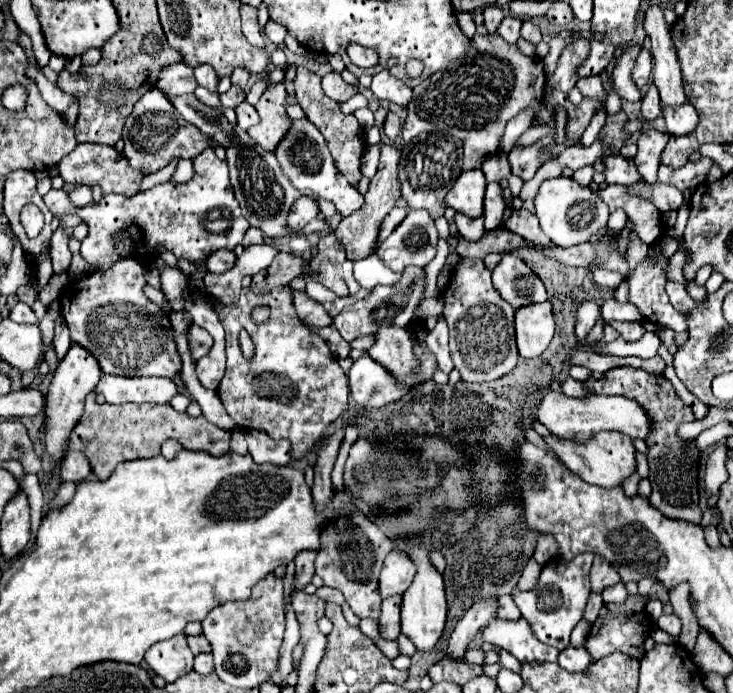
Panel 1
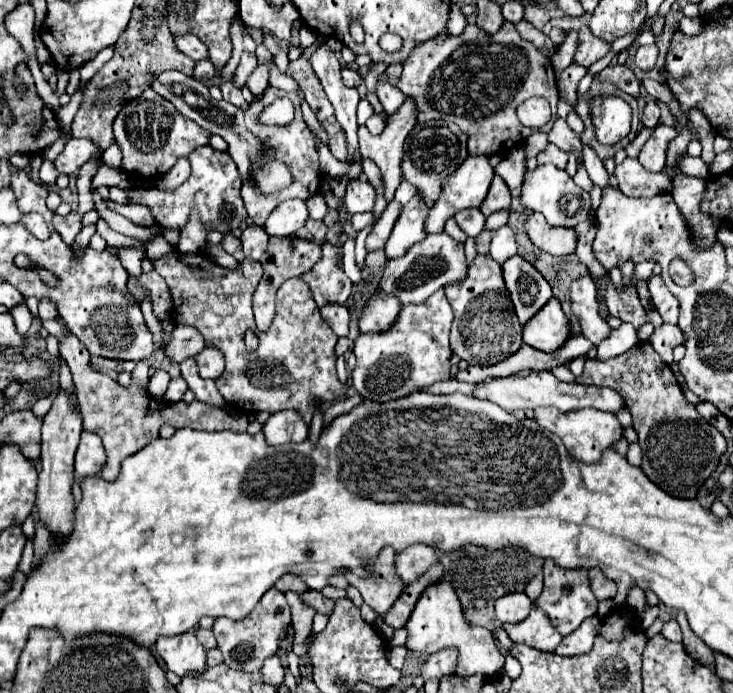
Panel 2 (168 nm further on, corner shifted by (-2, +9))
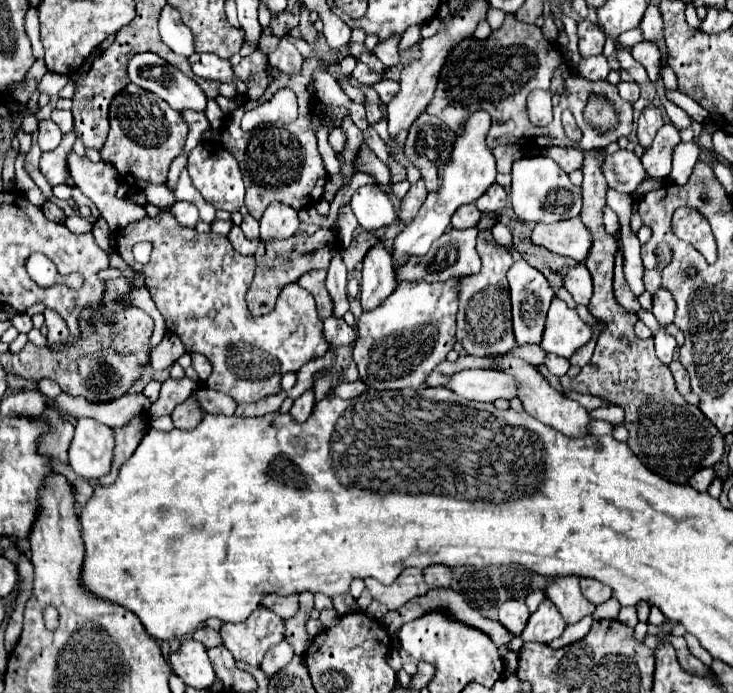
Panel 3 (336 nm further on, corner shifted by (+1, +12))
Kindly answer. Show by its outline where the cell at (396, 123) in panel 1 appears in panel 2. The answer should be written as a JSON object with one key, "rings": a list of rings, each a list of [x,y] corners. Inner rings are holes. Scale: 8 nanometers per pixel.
{"rings":[[[379,83],[377,85],[377,97],[379,97],[387,117],[393,115],[403,105],[403,99],[405,99],[405,95],[391,83]]]}

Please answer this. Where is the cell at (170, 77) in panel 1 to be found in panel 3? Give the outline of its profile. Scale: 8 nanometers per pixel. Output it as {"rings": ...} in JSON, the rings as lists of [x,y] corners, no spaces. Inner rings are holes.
{"rings":[[[192,54],[188,60],[190,60],[192,72],[196,76],[206,78],[206,80],[218,80],[218,82],[234,84],[237,95],[245,95],[247,86],[240,78],[236,78],[232,74],[232,64],[228,60],[222,60],[222,58],[212,56],[212,54]]]}

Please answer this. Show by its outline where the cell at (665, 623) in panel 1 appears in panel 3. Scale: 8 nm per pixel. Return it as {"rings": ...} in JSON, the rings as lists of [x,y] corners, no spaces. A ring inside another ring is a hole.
{"rings":[[[658,634],[658,638],[666,638],[666,640],[674,646],[682,670],[686,670],[686,672],[690,672],[690,674],[694,674],[694,676],[712,676],[712,674],[714,674],[714,672],[710,670],[710,666],[702,664],[696,656],[692,656],[692,652],[688,650],[684,638],[676,638],[676,636],[670,636],[670,634]]]}

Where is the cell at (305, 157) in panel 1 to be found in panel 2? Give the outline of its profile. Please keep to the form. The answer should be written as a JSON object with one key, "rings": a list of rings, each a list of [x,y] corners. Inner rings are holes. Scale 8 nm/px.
{"rings":[[[349,179],[345,185],[345,195],[337,199],[337,207],[345,207],[347,213],[371,211],[375,205],[375,189],[371,183],[361,179]]]}

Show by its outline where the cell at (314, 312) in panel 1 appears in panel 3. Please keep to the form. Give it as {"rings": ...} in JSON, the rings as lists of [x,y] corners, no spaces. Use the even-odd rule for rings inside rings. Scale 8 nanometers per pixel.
{"rings":[[[330,316],[328,320],[324,320],[324,338],[330,348],[338,348],[352,344],[356,340],[356,332],[344,320],[336,320]]]}

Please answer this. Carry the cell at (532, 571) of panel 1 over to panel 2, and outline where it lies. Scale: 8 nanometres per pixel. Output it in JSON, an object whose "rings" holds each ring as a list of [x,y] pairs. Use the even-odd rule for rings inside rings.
{"rings":[[[541,571],[527,583],[527,587],[525,587],[525,593],[529,595],[529,599],[533,601],[533,599],[537,599],[539,597],[539,591],[543,589],[543,575],[541,575]]]}

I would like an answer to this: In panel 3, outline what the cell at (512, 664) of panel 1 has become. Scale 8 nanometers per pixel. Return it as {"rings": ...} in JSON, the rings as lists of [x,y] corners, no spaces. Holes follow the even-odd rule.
{"rings":[[[452,588],[430,590],[428,596],[422,596],[422,598],[410,600],[408,604],[404,604],[404,608],[398,608],[398,610],[392,610],[392,612],[386,612],[384,618],[382,618],[382,622],[384,622],[384,626],[388,628],[388,632],[398,632],[406,622],[412,622],[412,620],[416,620],[416,618],[420,618],[420,616],[424,616],[424,614],[428,614],[428,612],[434,612],[434,610],[446,612],[448,616],[452,616],[452,620],[462,622],[462,624],[466,624],[466,626],[470,626],[470,628],[476,628],[476,630],[480,630],[480,632],[486,632],[486,634],[490,636],[490,640],[492,640],[496,646],[504,646],[504,644],[508,644],[508,642],[514,638],[514,636],[512,636],[512,634],[510,634],[500,622],[488,620],[488,618],[484,618],[478,610],[470,608],[470,606],[466,604],[466,600],[464,600],[460,594],[456,594]]]}

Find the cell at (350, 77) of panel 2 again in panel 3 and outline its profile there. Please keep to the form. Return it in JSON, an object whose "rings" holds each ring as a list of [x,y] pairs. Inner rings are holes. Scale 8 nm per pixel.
{"rings":[[[358,62],[356,64],[356,70],[352,72],[352,80],[354,82],[358,82],[358,84],[374,84],[374,82],[378,82],[378,80],[382,80],[384,76],[386,76],[386,72],[388,72],[390,68],[384,68],[384,72],[374,72],[370,66],[366,66],[366,64],[362,64],[362,62]]]}

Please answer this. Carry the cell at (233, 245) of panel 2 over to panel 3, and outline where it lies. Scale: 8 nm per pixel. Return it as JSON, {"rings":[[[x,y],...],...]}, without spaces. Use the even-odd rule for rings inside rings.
{"rings":[[[232,226],[230,234],[228,234],[228,240],[234,246],[234,250],[240,252],[240,254],[244,254],[244,256],[252,256],[256,252],[258,244],[260,244],[260,240],[248,240],[238,226]]]}

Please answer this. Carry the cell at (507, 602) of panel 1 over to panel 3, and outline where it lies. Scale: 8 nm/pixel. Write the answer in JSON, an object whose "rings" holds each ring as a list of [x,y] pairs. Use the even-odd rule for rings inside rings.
{"rings":[[[508,600],[500,606],[500,624],[508,628],[514,636],[520,636],[524,626],[528,624],[530,612],[522,600]]]}

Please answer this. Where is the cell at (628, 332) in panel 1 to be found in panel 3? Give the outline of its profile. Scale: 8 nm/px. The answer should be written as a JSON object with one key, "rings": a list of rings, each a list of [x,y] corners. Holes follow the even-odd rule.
{"rings":[[[618,250],[618,254],[616,254],[616,268],[614,268],[614,294],[616,294],[616,300],[628,312],[638,312],[640,310],[638,298],[632,294],[632,290],[630,290],[626,278],[624,278],[622,266],[624,266],[624,256],[622,256],[622,250]]]}

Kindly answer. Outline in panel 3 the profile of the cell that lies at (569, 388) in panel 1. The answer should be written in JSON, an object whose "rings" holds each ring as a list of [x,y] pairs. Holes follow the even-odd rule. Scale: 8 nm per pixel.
{"rings":[[[546,354],[544,366],[546,366],[546,368],[548,368],[548,370],[554,374],[554,376],[562,378],[562,376],[568,372],[568,368],[570,368],[570,362],[568,362],[568,360],[564,360],[564,358],[560,358],[560,356]]]}

